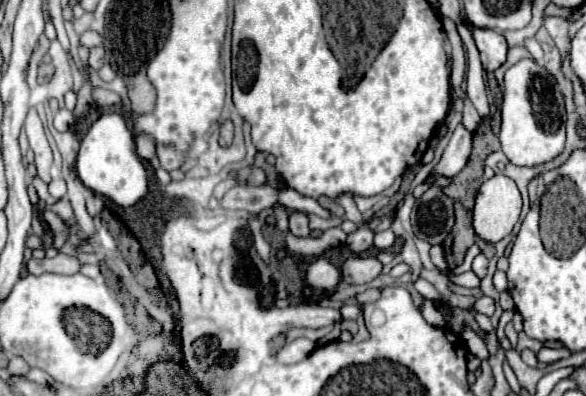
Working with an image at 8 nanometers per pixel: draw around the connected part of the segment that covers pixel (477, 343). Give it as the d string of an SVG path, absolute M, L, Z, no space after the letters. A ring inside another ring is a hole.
M463 326L459 336L465 340L465 344L467 344L467 350L469 350L473 356L477 356L477 358L481 358L481 360L489 358L489 352L487 352L487 348L485 348L485 342L483 342L483 338L481 338L477 332L473 332L469 326Z

